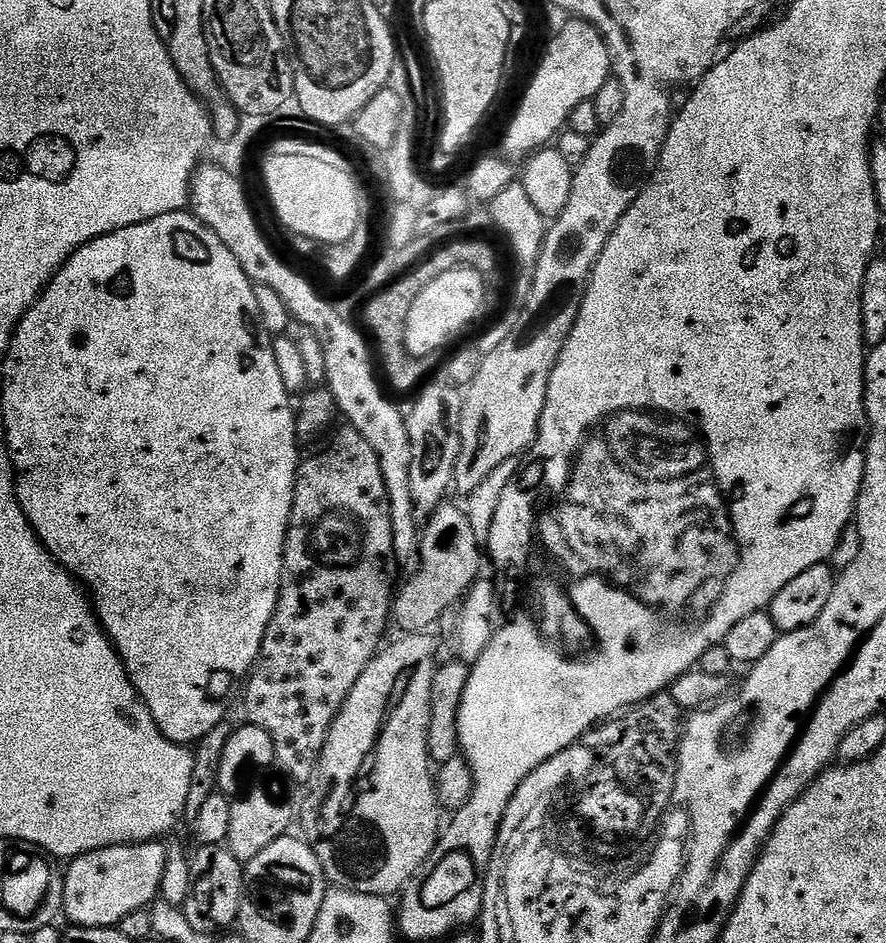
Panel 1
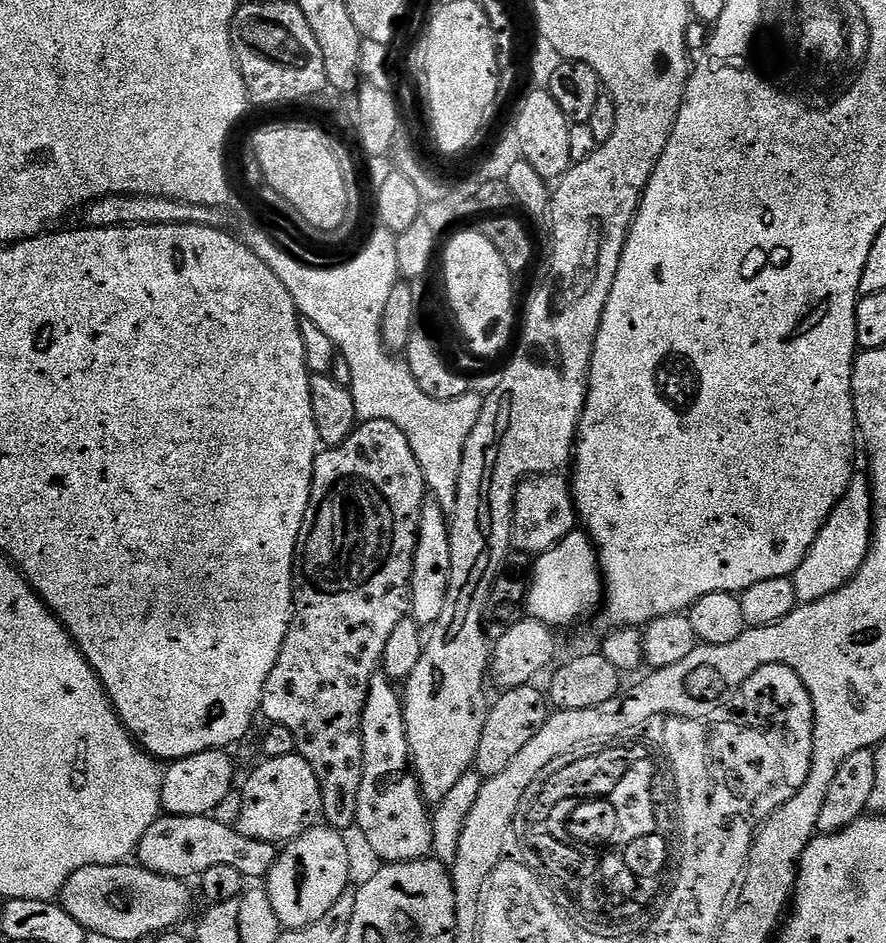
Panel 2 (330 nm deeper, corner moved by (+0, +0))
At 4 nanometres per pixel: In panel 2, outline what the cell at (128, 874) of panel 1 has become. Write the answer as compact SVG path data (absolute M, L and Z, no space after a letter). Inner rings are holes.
M161 814L157 816L154 826L142 834L142 842L138 849L138 863L141 868L150 870L154 874L169 876L175 880L191 881L199 878L210 866L234 866L238 874L242 874L249 881L256 882L259 878L267 877L268 871L274 866L278 855L277 845L270 842L258 842L254 838L246 838L243 834L236 831L231 824L223 824L216 820L215 815L205 816L174 816Z

